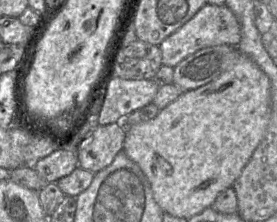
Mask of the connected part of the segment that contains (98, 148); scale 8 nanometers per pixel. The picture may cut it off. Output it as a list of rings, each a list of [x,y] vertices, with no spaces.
[[[121,122],[108,125],[99,125],[92,129],[76,147],[76,155],[79,167],[97,173],[108,167],[116,155],[123,151],[126,127]]]

